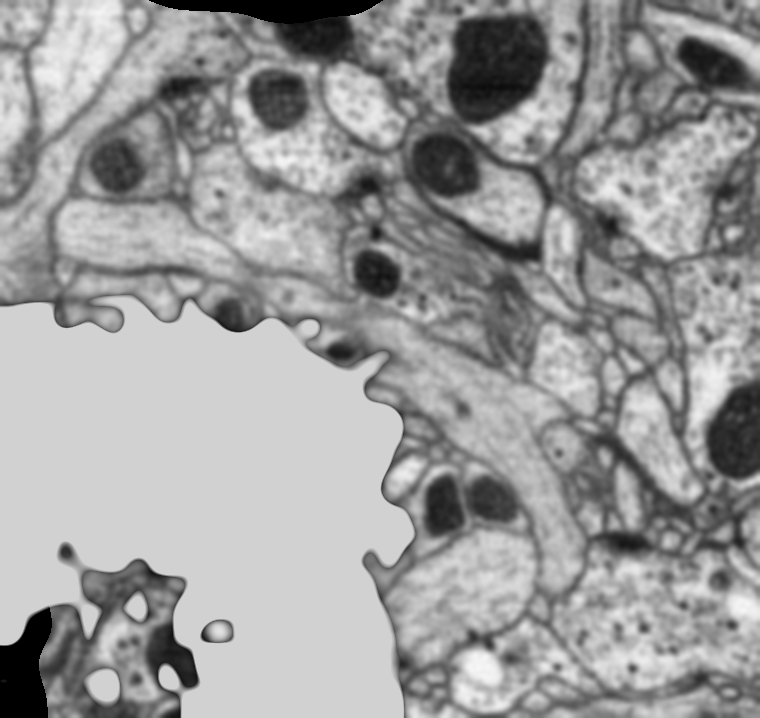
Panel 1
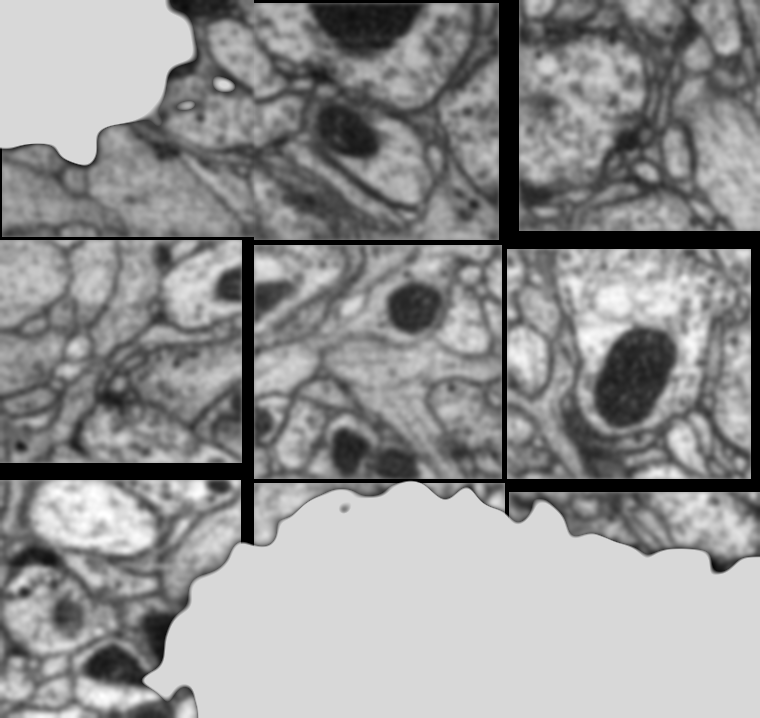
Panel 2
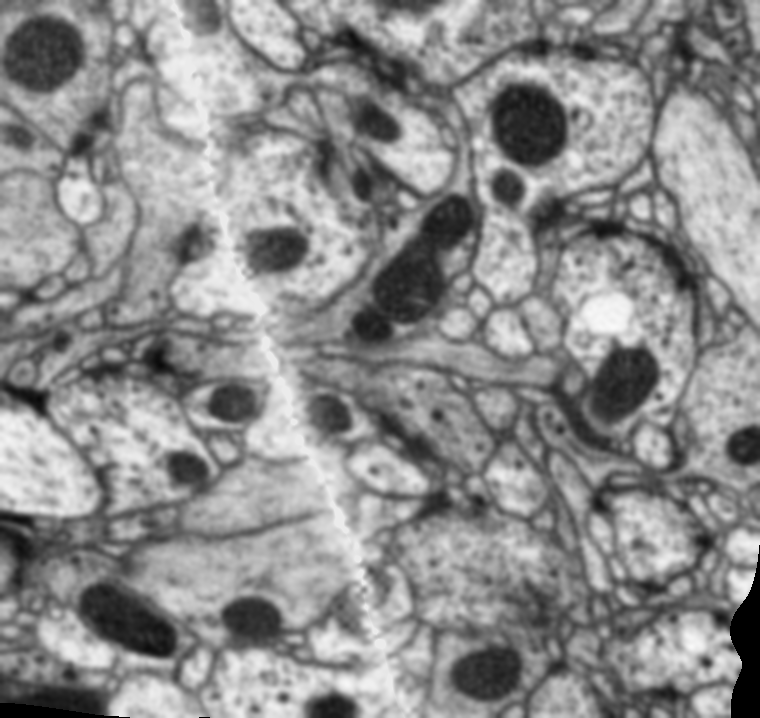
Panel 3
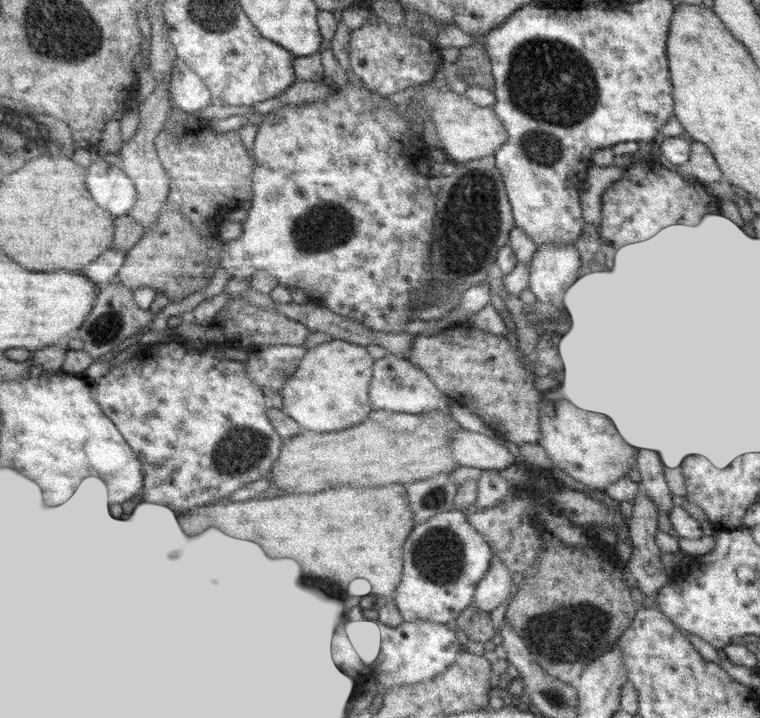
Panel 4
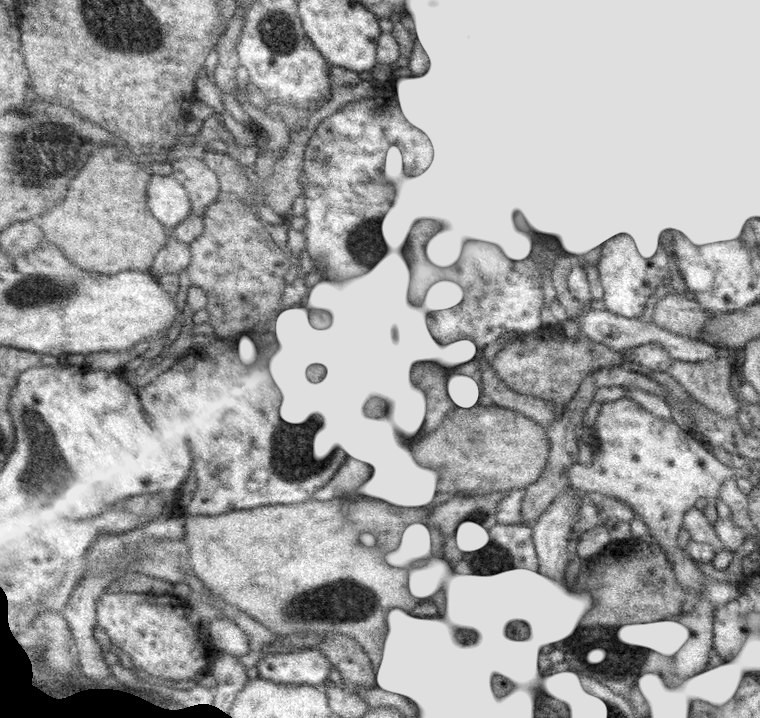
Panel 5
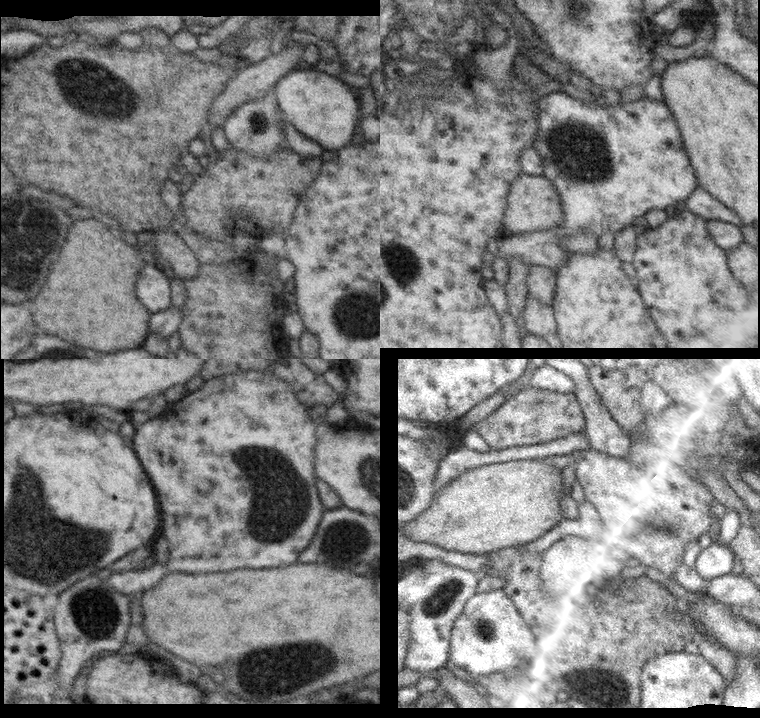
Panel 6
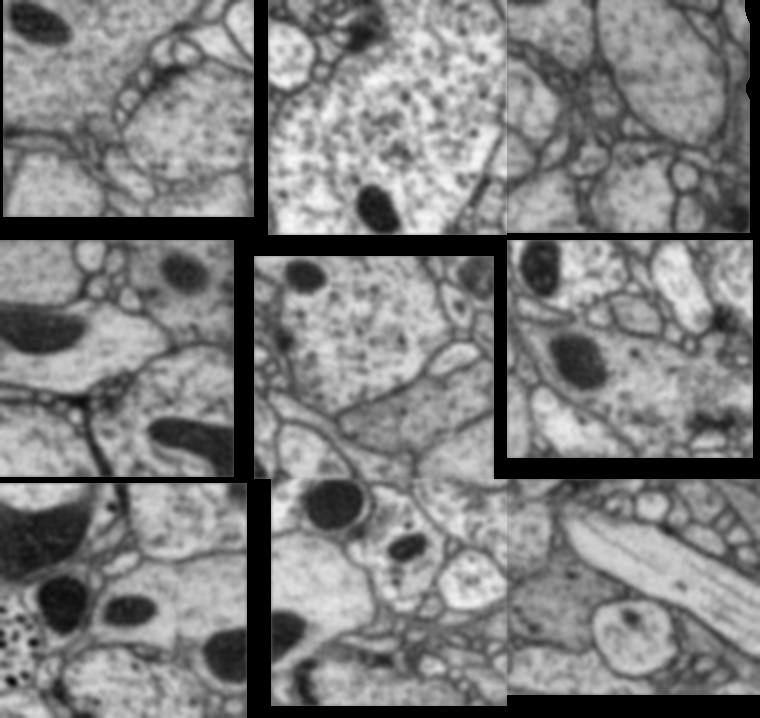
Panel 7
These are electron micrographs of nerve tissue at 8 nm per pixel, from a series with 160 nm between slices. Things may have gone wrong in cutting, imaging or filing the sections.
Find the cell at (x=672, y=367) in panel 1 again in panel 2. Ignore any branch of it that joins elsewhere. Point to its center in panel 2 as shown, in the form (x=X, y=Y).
(x=553, y=425)

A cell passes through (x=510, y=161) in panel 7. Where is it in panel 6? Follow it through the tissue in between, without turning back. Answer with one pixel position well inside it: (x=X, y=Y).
(x=534, y=205)

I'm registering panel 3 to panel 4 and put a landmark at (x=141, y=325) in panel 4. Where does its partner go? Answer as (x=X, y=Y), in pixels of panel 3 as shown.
(x=97, y=341)

